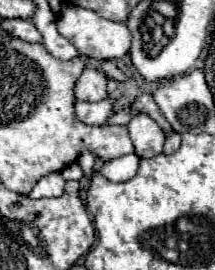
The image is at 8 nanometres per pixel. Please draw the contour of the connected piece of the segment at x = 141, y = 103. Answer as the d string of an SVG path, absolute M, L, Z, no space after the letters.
M140 95L140 97L136 97L136 101L134 101L130 107L136 111L136 115L138 115L138 113L150 115L150 119L154 119L154 121L162 127L162 131L164 131L166 135L172 133L172 127L170 127L170 125L166 123L166 119L160 115L160 111L158 111L158 107L156 107L152 95Z

